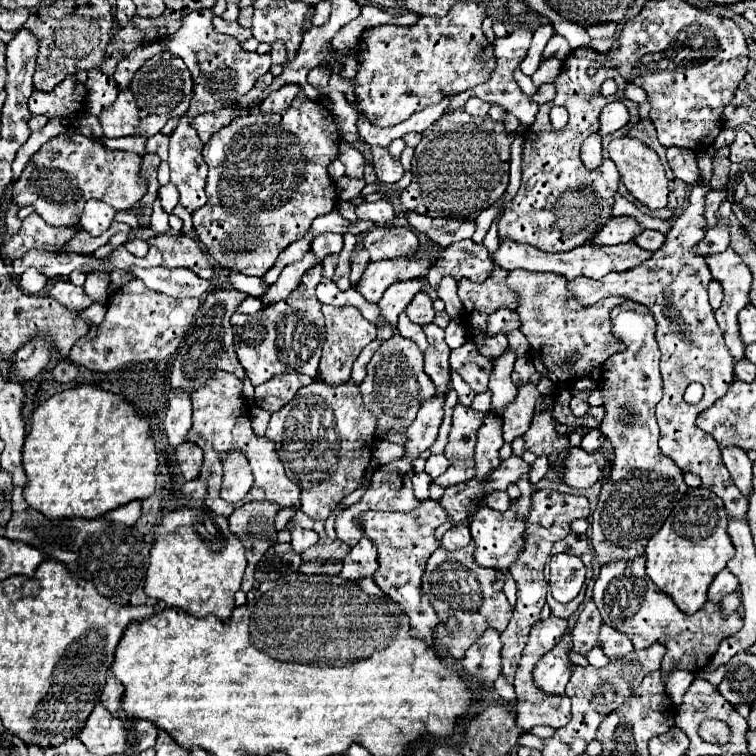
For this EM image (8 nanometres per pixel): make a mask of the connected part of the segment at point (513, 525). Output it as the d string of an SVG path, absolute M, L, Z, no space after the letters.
M480 502L478 510L474 512L472 522L470 522L472 540L476 542L476 562L486 568L508 570L516 562L518 554L522 552L524 536L526 536L526 516L528 514L498 512L498 510L492 510Z

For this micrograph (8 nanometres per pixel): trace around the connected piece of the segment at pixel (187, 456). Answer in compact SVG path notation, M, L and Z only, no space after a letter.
M184 442L182 448L176 450L176 460L180 464L184 478L192 480L200 474L200 468L202 468L202 450L200 450L200 446L196 446L192 442Z

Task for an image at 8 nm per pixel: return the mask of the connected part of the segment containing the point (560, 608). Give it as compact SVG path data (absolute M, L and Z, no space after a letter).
M548 594L548 606L550 606L552 614L558 616L558 618L570 618L572 614L576 614L576 610L578 610L578 606L582 604L582 600L584 600L584 594L580 594L578 598L574 598L574 600L568 602L568 604L560 604L560 602L556 602L556 600L552 598L552 594Z

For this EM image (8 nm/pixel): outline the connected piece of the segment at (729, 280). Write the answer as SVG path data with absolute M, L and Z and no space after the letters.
M724 250L722 254L708 256L706 264L710 266L712 276L722 284L724 288L724 300L722 306L716 310L716 320L724 332L726 346L730 348L730 354L734 360L744 358L744 344L740 344L738 336L738 312L750 304L748 292L750 292L750 270L742 262L742 258L732 250Z

